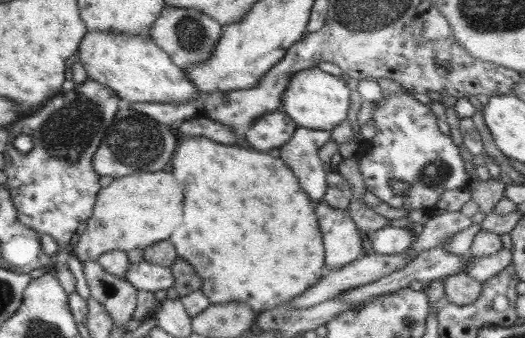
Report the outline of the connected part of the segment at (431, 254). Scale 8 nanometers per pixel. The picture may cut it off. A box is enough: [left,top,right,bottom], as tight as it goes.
[335,246,465,303]

